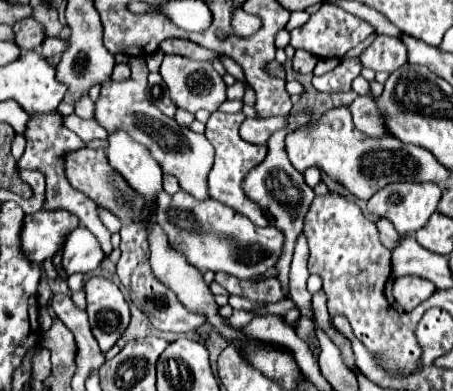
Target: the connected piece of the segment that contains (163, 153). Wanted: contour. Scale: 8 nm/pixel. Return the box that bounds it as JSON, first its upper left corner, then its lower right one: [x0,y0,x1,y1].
[95,57,213,199]

